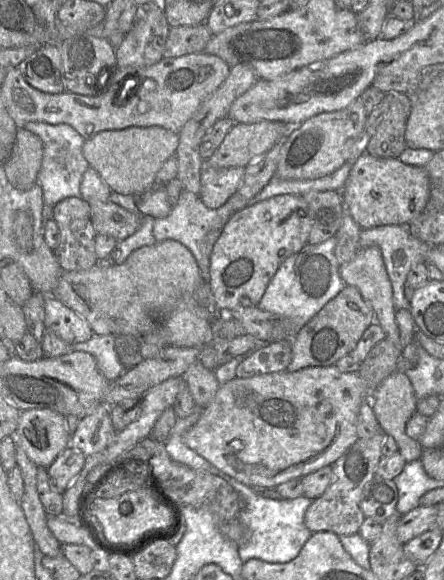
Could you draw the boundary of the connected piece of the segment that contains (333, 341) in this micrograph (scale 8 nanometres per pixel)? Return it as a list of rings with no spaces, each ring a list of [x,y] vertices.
[[[345,285],[337,296],[307,322],[291,339],[292,359],[285,371],[298,371],[311,366],[330,366],[349,354],[361,339],[365,330],[375,322],[371,306],[364,300],[359,289]]]

